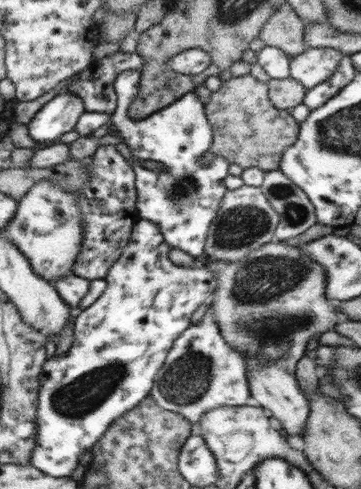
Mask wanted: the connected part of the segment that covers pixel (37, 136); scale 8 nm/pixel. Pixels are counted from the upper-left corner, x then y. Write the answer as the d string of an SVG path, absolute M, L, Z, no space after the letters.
M60 92L27 124L29 135L43 146L58 143L64 133L75 128L83 112L85 105L77 95Z

